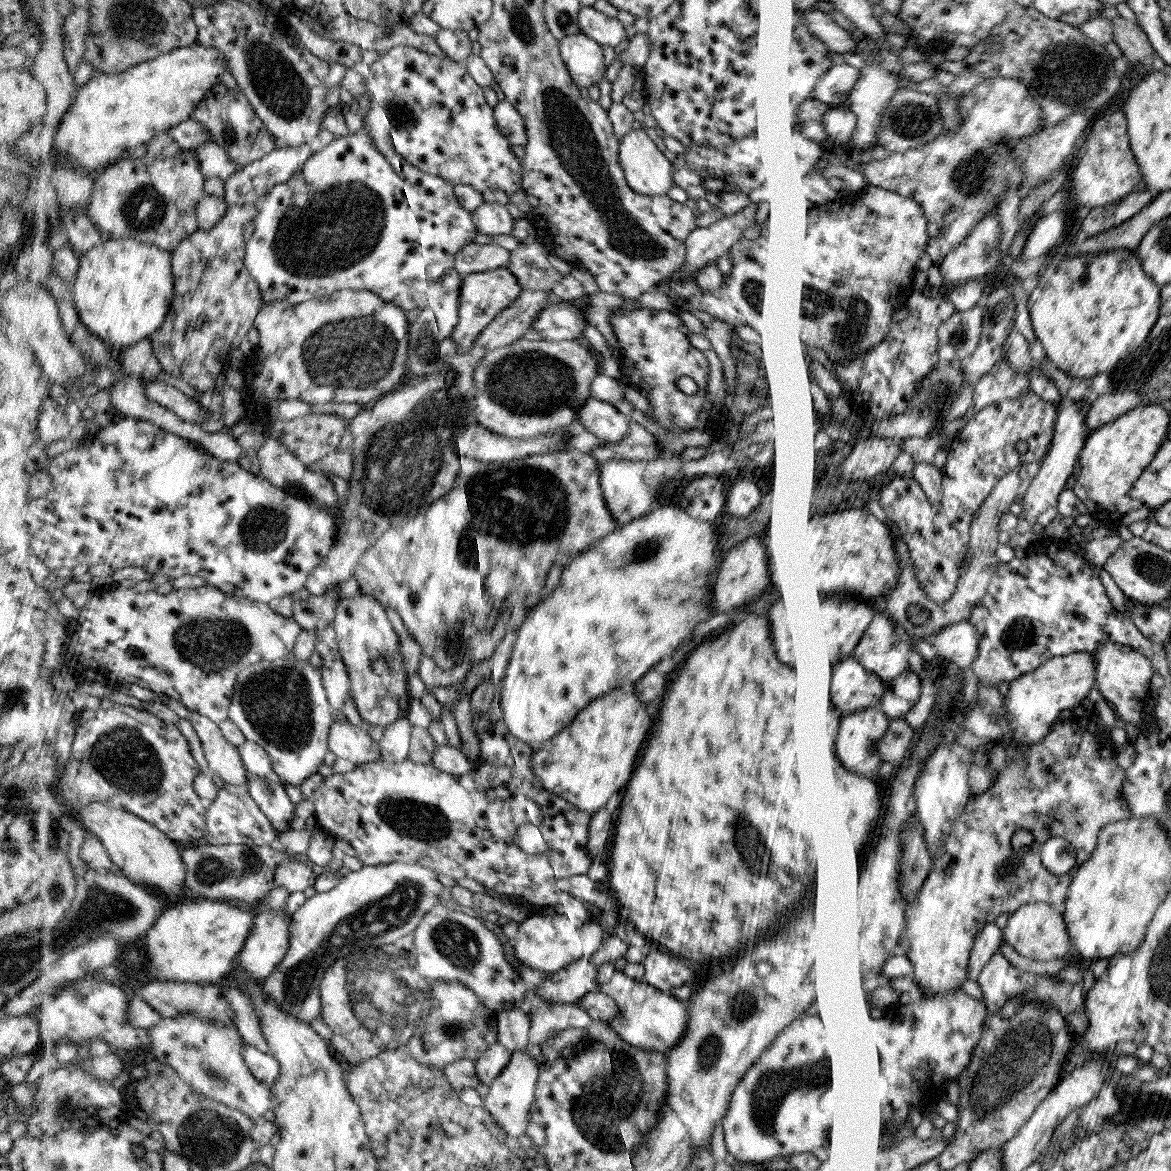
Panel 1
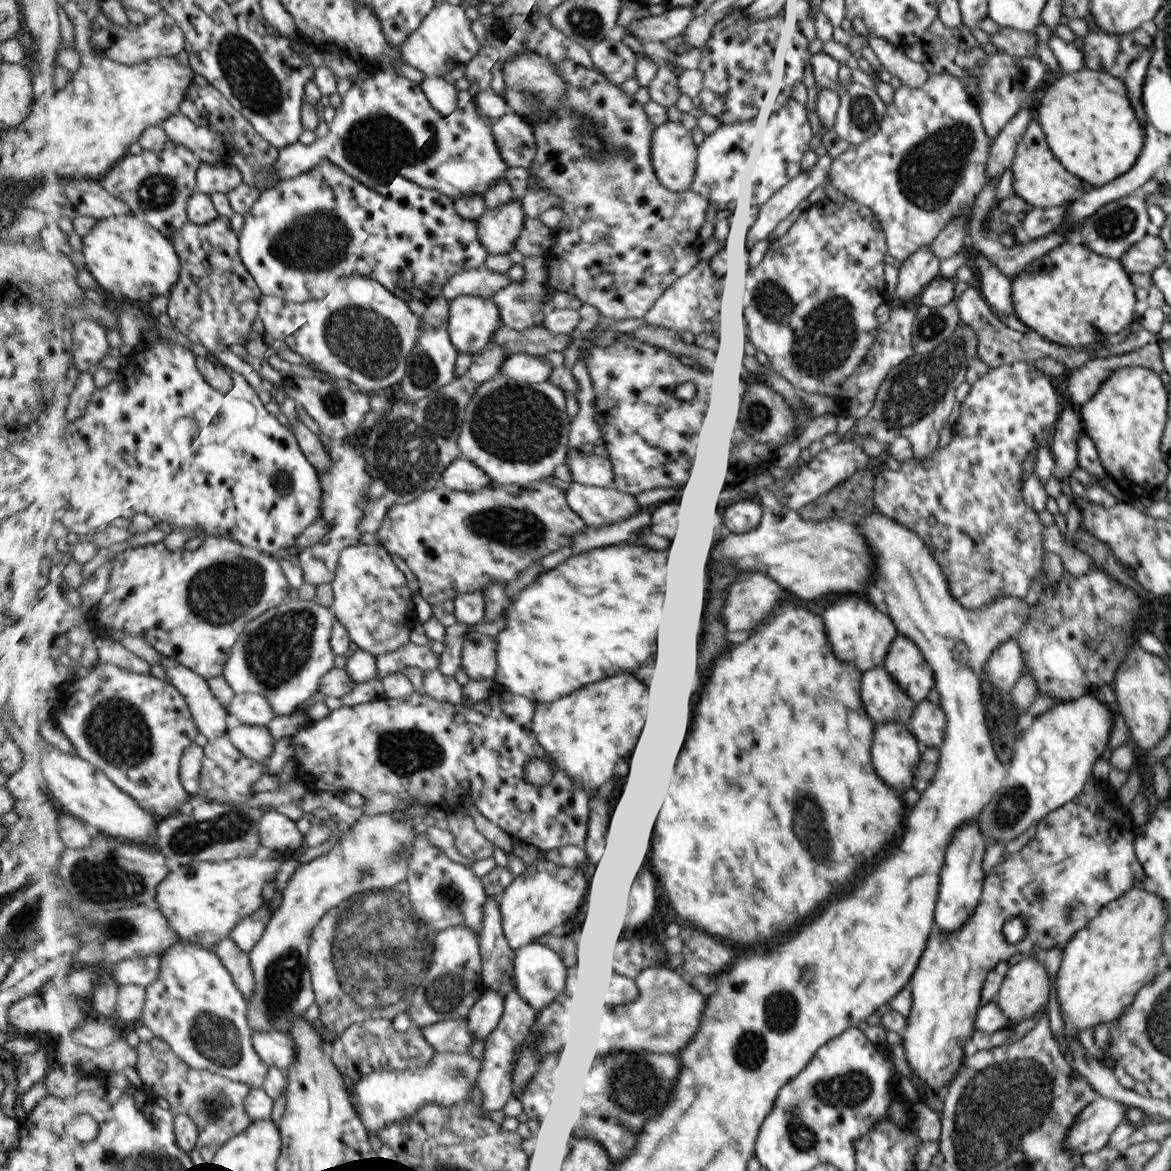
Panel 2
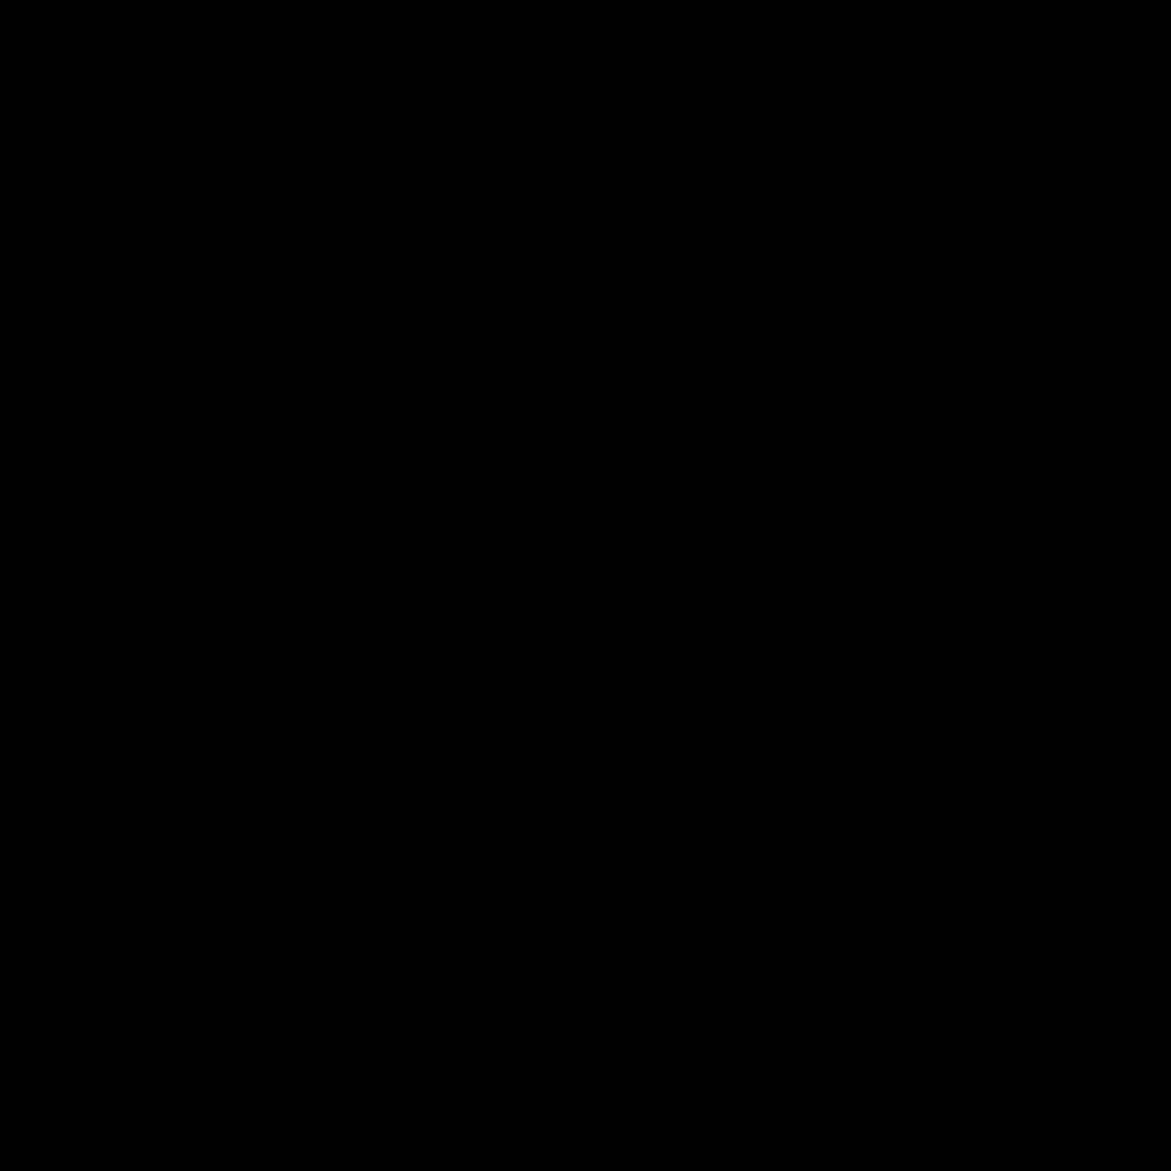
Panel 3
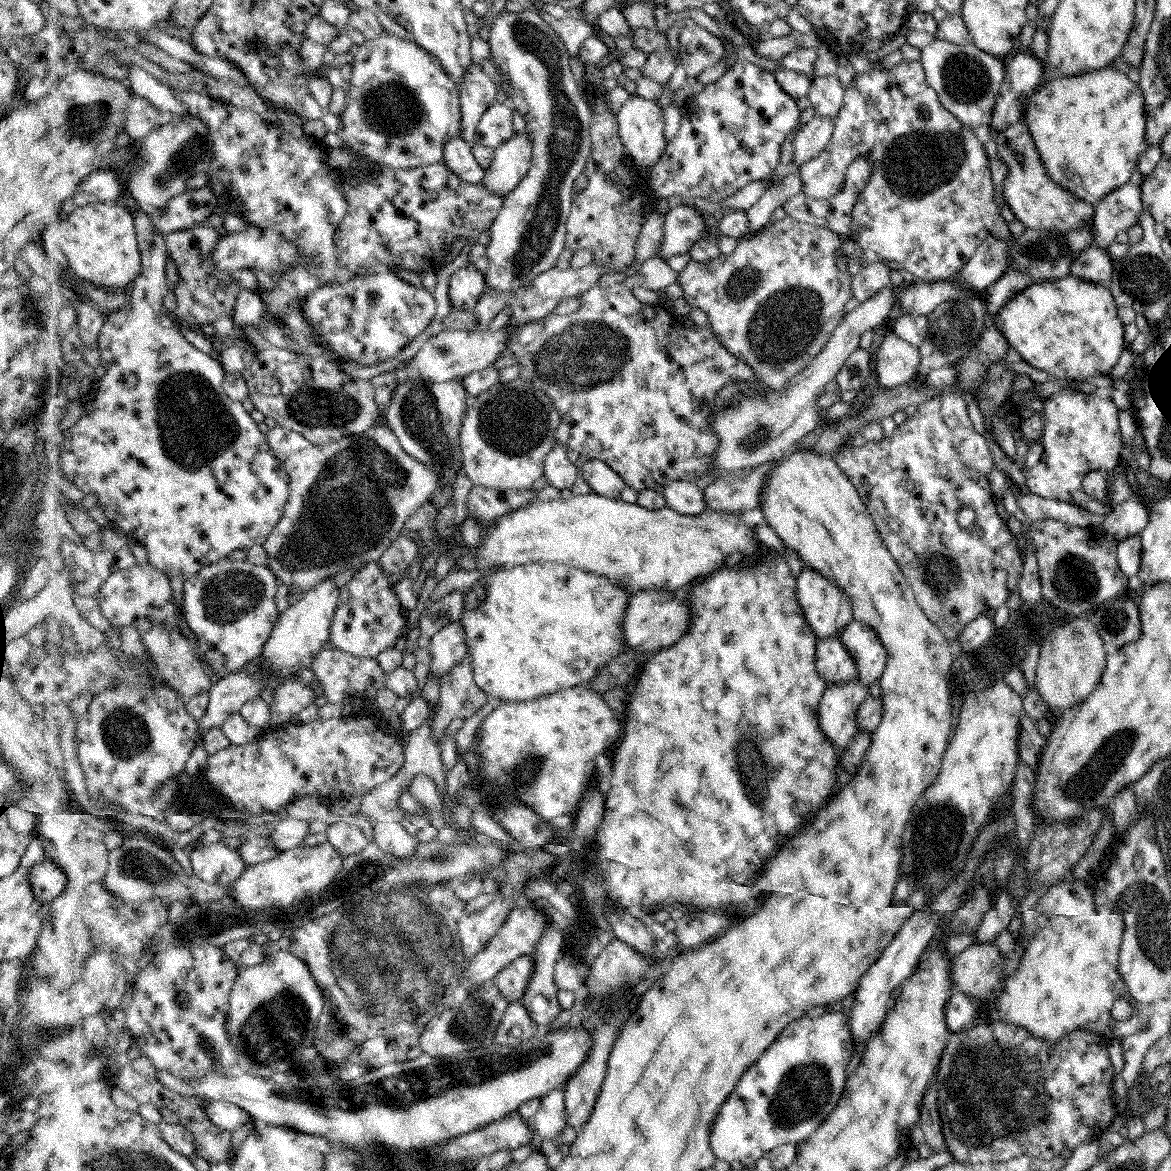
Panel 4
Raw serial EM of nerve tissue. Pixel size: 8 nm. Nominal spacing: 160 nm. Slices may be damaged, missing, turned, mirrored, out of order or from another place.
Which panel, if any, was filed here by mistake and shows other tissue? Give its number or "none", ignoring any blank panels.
none

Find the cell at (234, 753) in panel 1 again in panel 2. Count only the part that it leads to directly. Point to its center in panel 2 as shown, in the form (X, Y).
(212, 717)

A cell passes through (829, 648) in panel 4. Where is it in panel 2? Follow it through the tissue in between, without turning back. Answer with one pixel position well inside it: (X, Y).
(885, 701)

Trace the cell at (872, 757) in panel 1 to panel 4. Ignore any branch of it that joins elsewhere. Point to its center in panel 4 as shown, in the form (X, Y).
(838, 721)

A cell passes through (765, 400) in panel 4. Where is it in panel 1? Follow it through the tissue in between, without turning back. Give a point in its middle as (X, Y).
(976, 255)

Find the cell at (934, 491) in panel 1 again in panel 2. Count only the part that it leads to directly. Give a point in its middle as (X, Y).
(916, 398)

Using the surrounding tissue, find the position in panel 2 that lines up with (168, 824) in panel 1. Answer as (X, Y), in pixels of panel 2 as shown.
(162, 798)

